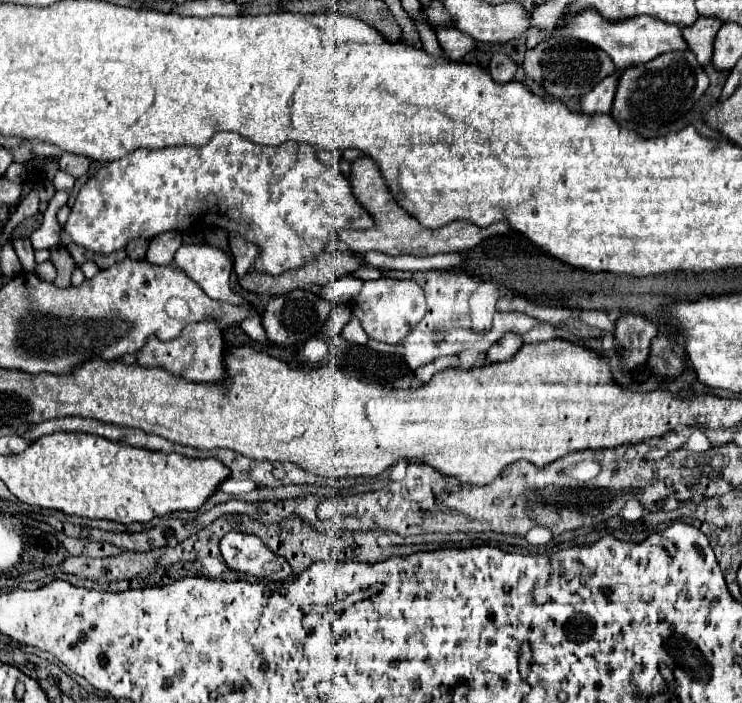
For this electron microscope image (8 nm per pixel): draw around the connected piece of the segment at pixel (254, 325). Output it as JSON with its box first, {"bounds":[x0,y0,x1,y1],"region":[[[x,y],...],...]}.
{"bounds":[241,311,267,343],"region":[[[255,311],[251,313],[249,319],[245,319],[245,323],[241,325],[241,329],[243,329],[251,339],[255,339],[255,341],[259,341],[259,343],[267,343],[265,331],[263,331],[263,327],[261,327],[261,319],[259,319],[259,315],[255,315]]]}

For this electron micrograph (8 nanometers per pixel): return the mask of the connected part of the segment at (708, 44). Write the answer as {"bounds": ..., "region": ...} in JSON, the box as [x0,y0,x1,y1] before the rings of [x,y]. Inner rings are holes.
{"bounds":[683,17,723,65],"region":[[[699,17],[693,25],[683,29],[685,41],[689,43],[691,51],[697,55],[701,65],[707,65],[713,55],[713,39],[723,25],[721,19],[717,17]]]}

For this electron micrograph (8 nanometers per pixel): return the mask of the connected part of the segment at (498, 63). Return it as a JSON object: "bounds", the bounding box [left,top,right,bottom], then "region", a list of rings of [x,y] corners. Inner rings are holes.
{"bounds":[489,53,517,83],"region":[[[505,53],[493,55],[493,59],[491,59],[491,63],[489,63],[489,73],[491,73],[491,77],[493,77],[497,83],[507,83],[507,81],[511,81],[513,75],[515,75],[515,71],[517,71],[517,63],[515,63],[511,57],[507,57]]]}

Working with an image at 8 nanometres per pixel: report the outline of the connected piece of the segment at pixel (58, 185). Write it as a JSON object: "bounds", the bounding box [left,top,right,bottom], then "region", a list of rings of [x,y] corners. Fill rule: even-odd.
{"bounds":[51,169,75,189],"region":[[[59,169],[59,171],[55,173],[55,177],[53,177],[51,183],[53,183],[55,189],[71,189],[73,183],[75,183],[75,179],[73,179],[69,173],[65,173],[65,171]]]}

